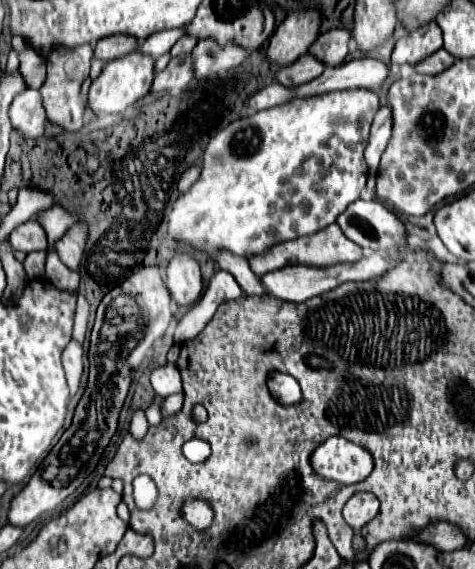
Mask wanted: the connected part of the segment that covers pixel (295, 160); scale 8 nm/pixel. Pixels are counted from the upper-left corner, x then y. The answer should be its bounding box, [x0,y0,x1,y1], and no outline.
[168,89,380,257]

